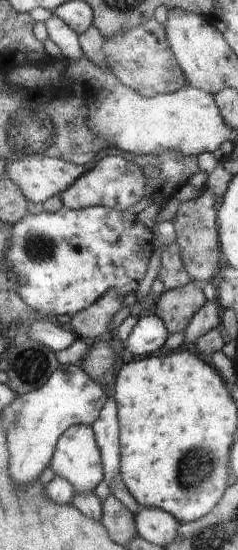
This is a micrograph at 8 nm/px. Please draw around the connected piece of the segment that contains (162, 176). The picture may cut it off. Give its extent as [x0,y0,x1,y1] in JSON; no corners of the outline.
[125,150,200,214]

